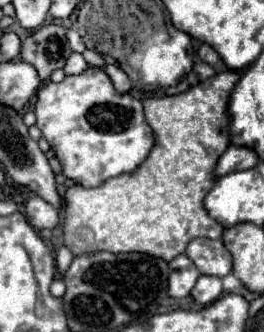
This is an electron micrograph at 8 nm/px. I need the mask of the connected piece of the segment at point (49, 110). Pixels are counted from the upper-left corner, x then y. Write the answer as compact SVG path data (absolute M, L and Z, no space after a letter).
M97 67L85 69L79 75L69 75L61 83L47 81L37 93L35 115L37 127L41 129L43 137L49 141L49 145L55 151L55 157L61 163L63 175L67 179L73 179L81 187L99 187L115 175L135 171L135 167L139 167L139 163L143 163L143 159L149 155L151 143L155 143L153 131L147 127L143 119L141 101L133 99L129 93L117 93L107 73Z

